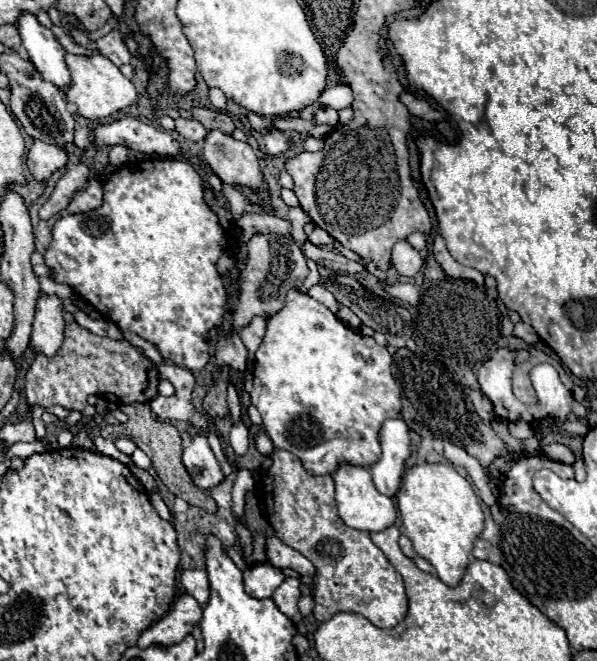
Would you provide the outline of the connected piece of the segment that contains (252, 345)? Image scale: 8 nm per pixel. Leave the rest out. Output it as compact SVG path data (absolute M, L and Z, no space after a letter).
M256 317L252 319L252 323L248 327L244 327L244 331L240 333L240 339L244 341L244 345L250 351L250 361L254 359L254 351L258 349L258 345L262 343L262 337L266 333L266 317Z

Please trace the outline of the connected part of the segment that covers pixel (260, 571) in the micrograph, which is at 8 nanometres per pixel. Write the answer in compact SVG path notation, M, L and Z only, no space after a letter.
M260 563L260 565L252 565L244 571L244 585L246 591L256 597L256 599L264 599L270 597L274 593L274 589L284 581L284 573L282 569L274 567L272 563Z

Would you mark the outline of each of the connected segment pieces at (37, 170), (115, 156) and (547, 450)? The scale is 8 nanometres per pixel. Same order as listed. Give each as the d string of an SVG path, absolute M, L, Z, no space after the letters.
M34 141L34 147L30 149L26 163L38 181L48 181L54 171L68 163L68 153L60 145Z
M114 145L112 151L110 151L110 163L114 167L122 167L128 163L128 149L122 147L122 145Z
M550 443L546 445L544 449L544 455L554 459L554 461L560 461L560 463L574 463L574 455L572 451L566 447L566 445L560 445L560 443Z

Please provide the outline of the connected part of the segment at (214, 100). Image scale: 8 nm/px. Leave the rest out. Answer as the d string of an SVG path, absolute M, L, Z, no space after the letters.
M212 87L212 89L210 89L210 101L217 110L225 112L227 98L220 89L216 89L216 87Z

